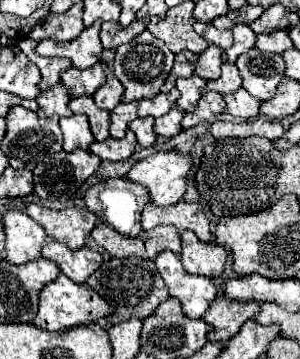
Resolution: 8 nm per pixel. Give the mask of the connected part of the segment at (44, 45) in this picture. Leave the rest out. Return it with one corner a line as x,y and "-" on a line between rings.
101,22
91,24
75,40
69,42
41,40
37,42
35,50
39,52
39,56
45,58
67,58
73,62
75,68
89,68
95,62
99,62
103,52
103,46
99,42
99,30
101,30

